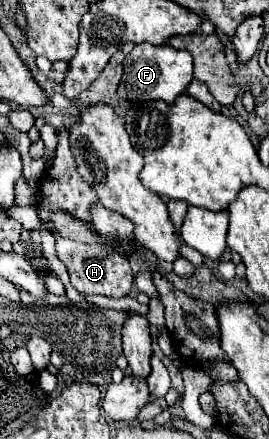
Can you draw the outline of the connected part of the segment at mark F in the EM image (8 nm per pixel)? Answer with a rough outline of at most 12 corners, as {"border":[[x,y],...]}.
{"border":[[136,45],[118,99],[172,103],[192,81],[192,55]]}

